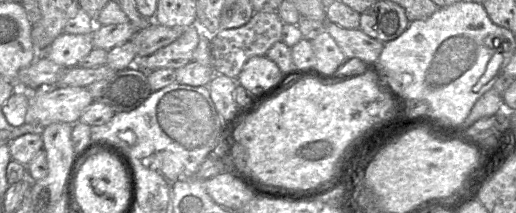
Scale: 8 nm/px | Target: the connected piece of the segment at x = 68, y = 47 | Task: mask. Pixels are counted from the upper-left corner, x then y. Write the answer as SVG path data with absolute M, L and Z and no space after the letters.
M93 32L78 35L62 33L39 56L45 56L61 67L73 67L78 66L93 49Z

